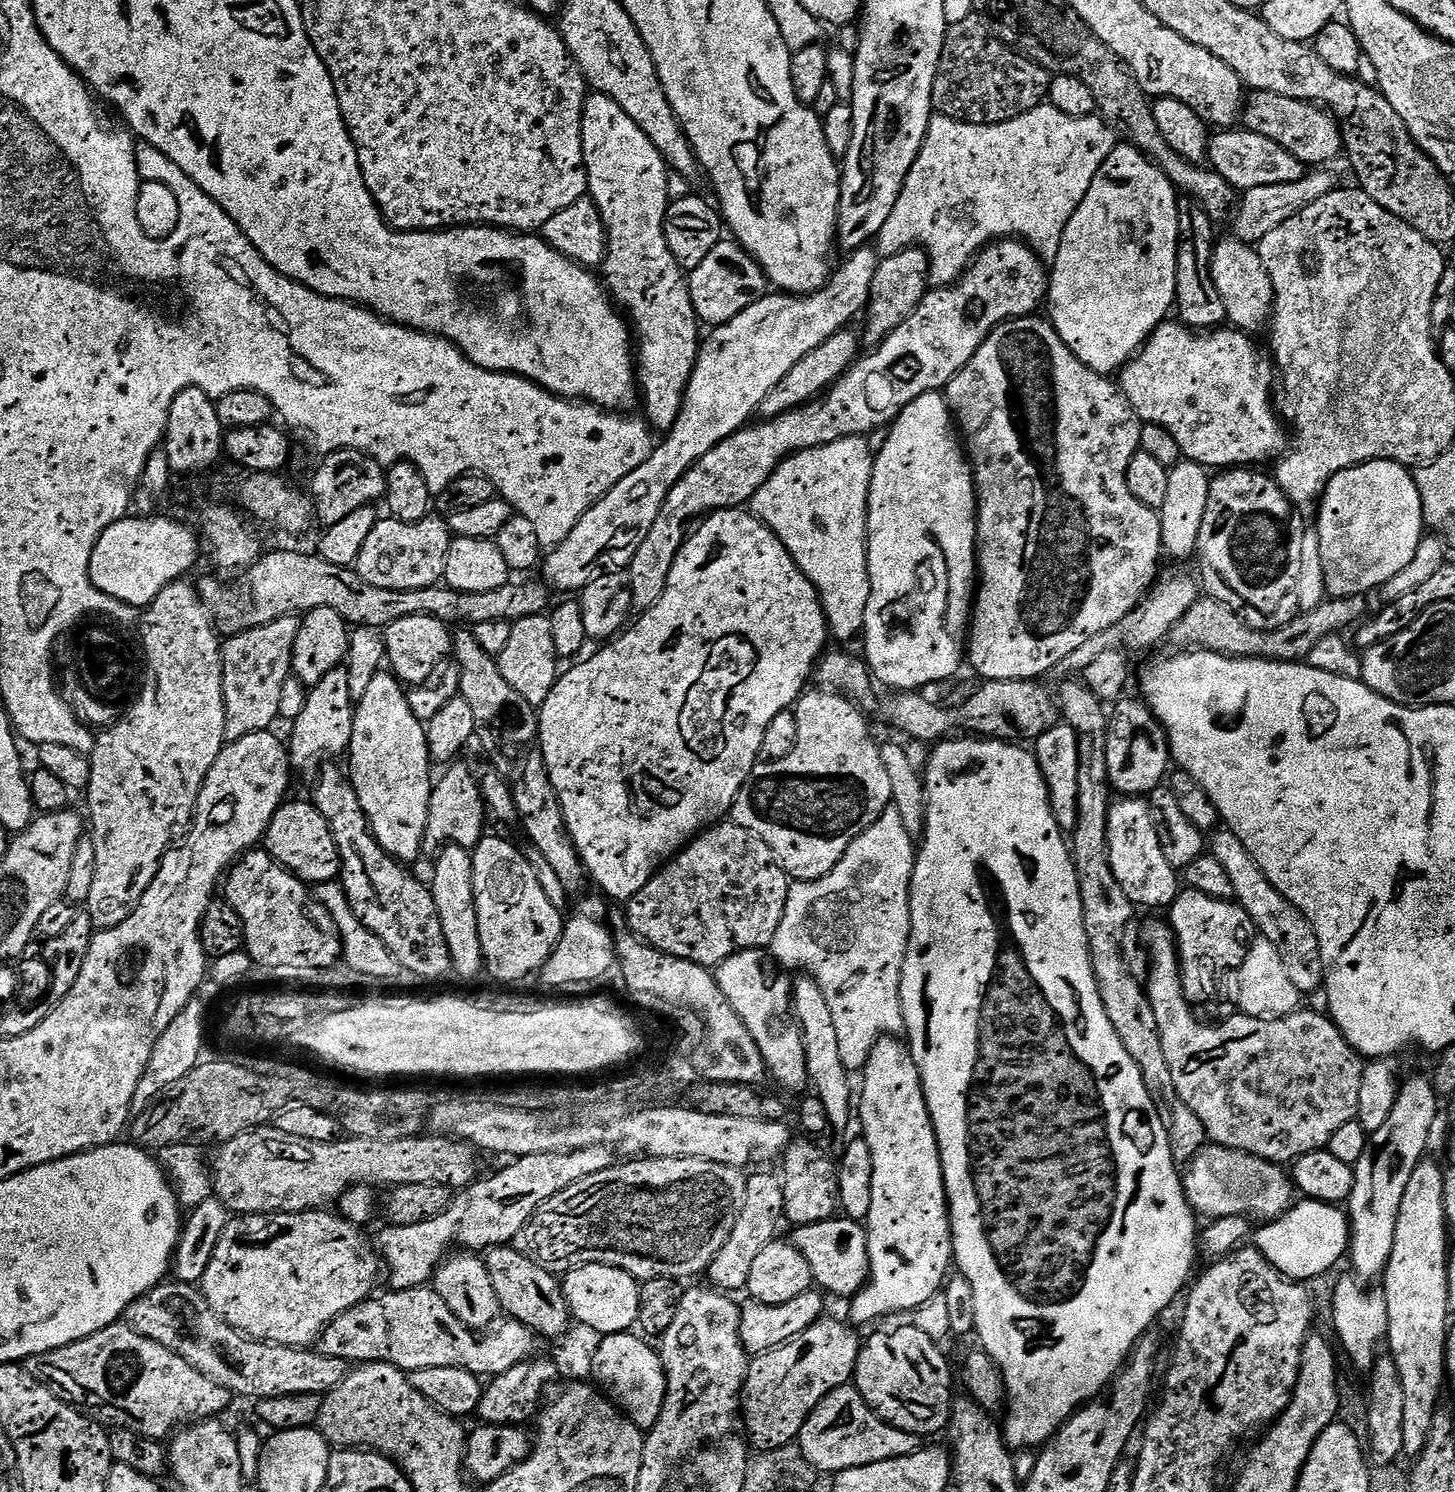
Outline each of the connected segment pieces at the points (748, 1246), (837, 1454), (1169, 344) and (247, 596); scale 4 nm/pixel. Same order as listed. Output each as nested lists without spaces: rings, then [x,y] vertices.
[[[758,1170],[756,1174],[748,1176],[746,1198],[743,1200],[743,1208],[738,1214],[738,1219],[731,1230],[730,1238],[725,1246],[712,1259],[706,1273],[709,1283],[717,1291],[725,1291],[729,1294],[734,1290],[743,1291],[749,1282],[751,1267],[769,1242],[777,1237],[778,1222],[781,1223],[784,1211],[785,1196],[783,1181],[776,1175]]]
[[[854,1386],[826,1394],[826,1398],[822,1398],[822,1402],[818,1402],[815,1410],[804,1420],[798,1437],[799,1448],[812,1467],[829,1474],[909,1456],[921,1444],[921,1437],[911,1436],[881,1420]]]
[[[1165,322],[1153,330],[1147,344],[1120,369],[1118,387],[1145,425],[1161,428],[1180,447],[1184,460],[1192,460],[1207,470],[1260,466],[1263,460],[1275,461],[1288,451],[1290,436],[1274,407],[1274,388],[1272,392],[1267,374],[1260,369],[1256,348],[1247,339],[1251,340],[1232,326],[1193,330],[1179,322]]]
[[[265,551],[241,576],[244,577],[237,584],[223,584],[212,576],[198,580],[200,601],[225,637],[266,626],[283,616],[295,616],[319,608],[342,614],[350,626],[385,630],[392,623],[411,615],[430,615],[449,626],[475,626],[482,622],[503,620],[515,622],[522,618],[545,615],[553,603],[549,585],[539,579],[528,580],[525,584],[509,582],[498,586],[498,590],[486,590],[478,594],[459,592],[447,586],[386,590],[382,586],[370,586],[366,578],[356,573],[355,567],[335,565],[319,554],[311,556],[308,552]]]

